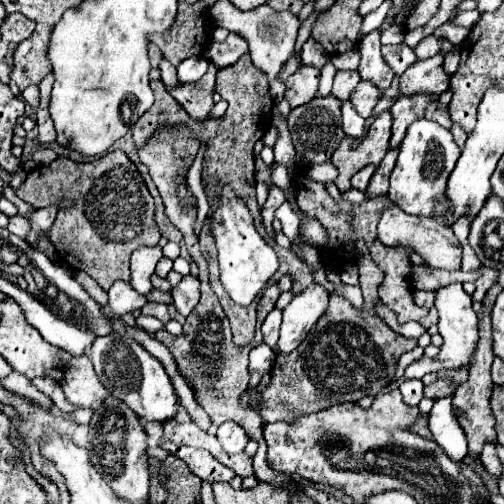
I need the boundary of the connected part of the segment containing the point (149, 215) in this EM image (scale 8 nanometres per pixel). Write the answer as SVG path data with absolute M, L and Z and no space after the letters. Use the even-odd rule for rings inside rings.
M124 150L106 152L94 162L74 162L68 156L58 156L48 166L36 166L16 194L34 208L58 206L58 216L50 228L50 240L54 242L60 260L72 270L88 272L104 290L108 290L116 280L130 280L130 256L136 248L158 244L160 240L160 230L154 220L154 198L148 192L136 164L126 156ZM66 198L74 202L72 208L60 208L60 200Z

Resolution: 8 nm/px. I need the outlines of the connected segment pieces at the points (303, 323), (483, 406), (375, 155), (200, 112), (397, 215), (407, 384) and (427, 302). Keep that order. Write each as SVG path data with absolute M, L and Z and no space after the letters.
M310 284L300 294L294 296L294 300L282 310L282 328L280 328L280 340L274 348L274 352L292 352L310 332L310 328L324 316L328 308L330 292L322 284Z
M496 282L484 296L482 300L482 310L480 310L480 320L478 320L478 328L480 328L480 340L478 340L478 348L474 354L474 360L470 364L470 378L468 382L464 382L456 392L454 392L454 408L462 410L462 418L458 420L460 426L466 432L468 438L468 452L476 458L480 458L482 446L484 442L496 442L496 432L494 432L494 416L490 410L490 394L492 394L492 378L490 378L490 366L494 360L494 352L492 352L492 308L494 308L494 300L498 296L498 292L502 290L502 286Z
M384 110L374 118L374 122L368 128L368 134L360 140L360 144L354 148L356 138L344 136L340 146L336 148L332 156L332 164L338 166L340 174L336 178L336 186L340 192L346 192L350 188L350 178L362 170L368 164L380 164L380 160L386 156L388 140L392 136L392 114L390 110Z
M208 64L208 72L194 84L182 84L180 88L170 90L170 94L184 106L184 110L194 120L210 120L210 110L214 108L214 80L216 80L216 66Z
M390 204L378 222L378 238L384 246L406 246L418 252L430 266L434 268L444 268L444 270L456 270L460 268L460 258L462 258L462 248L452 232L452 228L440 226L434 218L418 218L410 216L404 210L400 210L396 204Z
M404 380L400 384L400 392L408 406L418 406L424 396L424 382L422 380Z
M414 290L414 302L418 306L424 306L424 308L430 308L436 300L436 294L434 292L420 292L420 290Z

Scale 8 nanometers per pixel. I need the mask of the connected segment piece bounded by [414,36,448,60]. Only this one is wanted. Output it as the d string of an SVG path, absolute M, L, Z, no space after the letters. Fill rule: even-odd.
M426 36L426 38L414 48L414 52L416 52L418 60L424 60L424 58L430 58L430 56L438 54L440 50L446 50L446 48L448 48L448 46L446 46L442 40L438 40L438 38L434 38L434 36Z

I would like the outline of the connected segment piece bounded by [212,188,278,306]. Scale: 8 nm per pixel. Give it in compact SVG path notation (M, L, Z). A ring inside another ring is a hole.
M226 190L222 192L218 210L212 220L212 232L218 246L218 262L220 262L220 280L228 296L240 304L248 306L254 302L254 298L260 294L260 290L266 286L270 276L278 270L278 258L274 248L256 232L252 216L242 200L236 198L234 192Z

